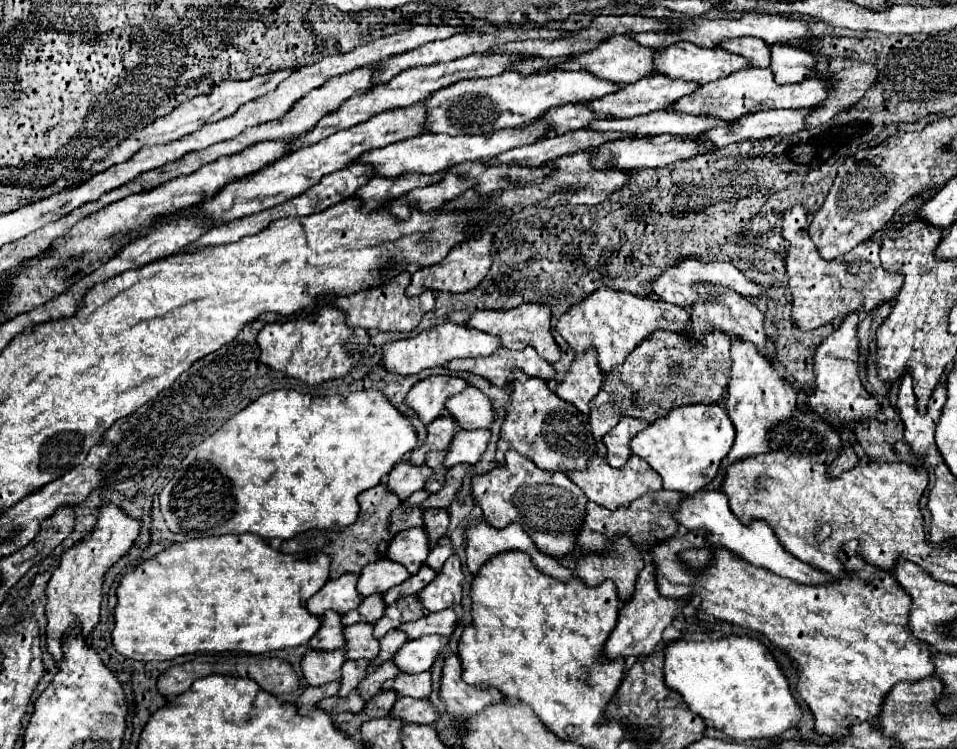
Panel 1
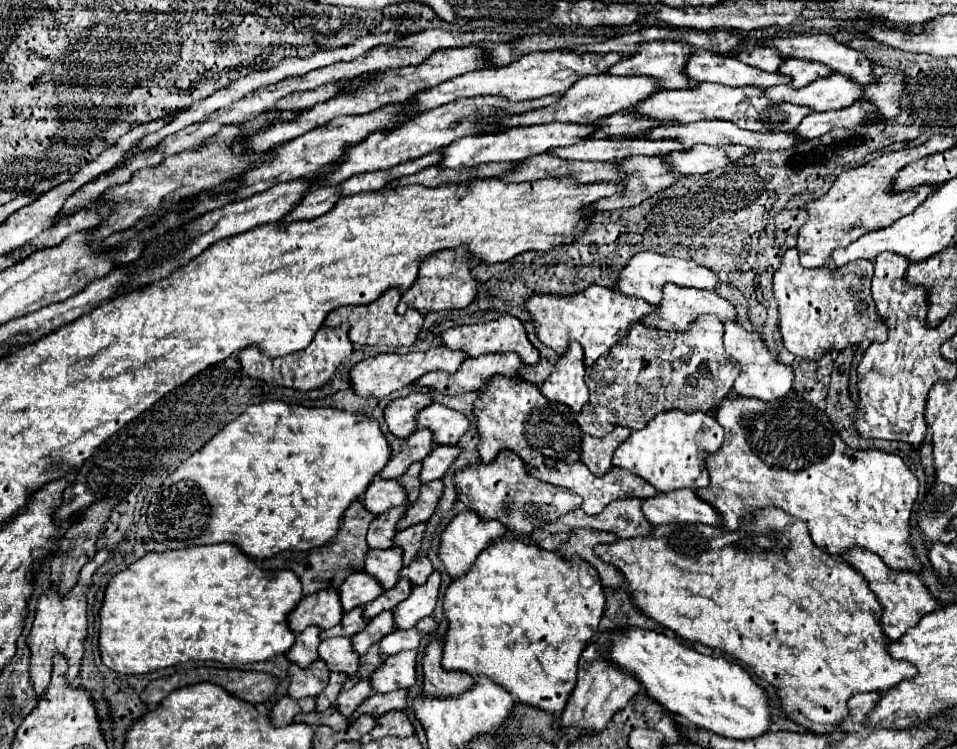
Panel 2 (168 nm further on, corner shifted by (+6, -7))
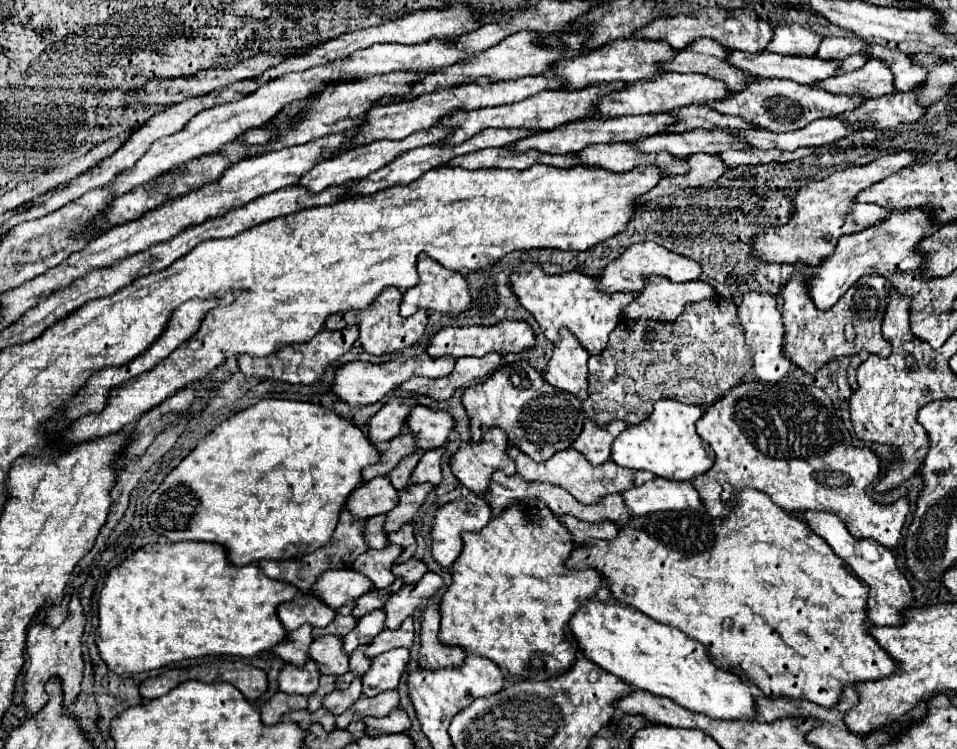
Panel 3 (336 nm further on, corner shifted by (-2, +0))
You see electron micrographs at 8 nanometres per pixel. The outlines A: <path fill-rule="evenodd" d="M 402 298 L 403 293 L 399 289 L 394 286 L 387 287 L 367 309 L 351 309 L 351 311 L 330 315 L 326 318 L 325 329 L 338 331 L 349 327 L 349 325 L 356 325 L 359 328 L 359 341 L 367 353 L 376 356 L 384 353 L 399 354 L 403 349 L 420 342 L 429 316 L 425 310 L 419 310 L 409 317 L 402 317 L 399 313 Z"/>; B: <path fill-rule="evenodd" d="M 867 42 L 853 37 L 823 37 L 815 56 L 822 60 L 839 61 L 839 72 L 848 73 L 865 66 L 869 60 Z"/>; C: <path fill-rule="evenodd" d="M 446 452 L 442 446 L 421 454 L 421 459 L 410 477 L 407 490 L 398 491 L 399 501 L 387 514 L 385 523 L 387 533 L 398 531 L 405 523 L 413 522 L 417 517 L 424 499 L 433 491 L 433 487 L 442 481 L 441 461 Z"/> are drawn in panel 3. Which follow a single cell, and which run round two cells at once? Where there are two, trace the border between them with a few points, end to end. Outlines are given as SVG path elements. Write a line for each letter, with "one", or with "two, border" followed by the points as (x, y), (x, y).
A: one
B: one
C: two, border (409, 484), (426, 481), (435, 485)

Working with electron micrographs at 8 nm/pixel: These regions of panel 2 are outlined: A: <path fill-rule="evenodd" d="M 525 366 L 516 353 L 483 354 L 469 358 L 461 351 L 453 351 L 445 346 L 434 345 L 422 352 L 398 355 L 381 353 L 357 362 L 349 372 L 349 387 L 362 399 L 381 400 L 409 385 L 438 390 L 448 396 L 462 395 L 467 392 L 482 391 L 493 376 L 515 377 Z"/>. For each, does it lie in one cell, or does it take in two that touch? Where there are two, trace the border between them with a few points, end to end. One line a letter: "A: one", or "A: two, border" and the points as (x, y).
A: two, border (468, 357), (452, 372), (442, 369), (430, 371), (421, 375), (414, 383)

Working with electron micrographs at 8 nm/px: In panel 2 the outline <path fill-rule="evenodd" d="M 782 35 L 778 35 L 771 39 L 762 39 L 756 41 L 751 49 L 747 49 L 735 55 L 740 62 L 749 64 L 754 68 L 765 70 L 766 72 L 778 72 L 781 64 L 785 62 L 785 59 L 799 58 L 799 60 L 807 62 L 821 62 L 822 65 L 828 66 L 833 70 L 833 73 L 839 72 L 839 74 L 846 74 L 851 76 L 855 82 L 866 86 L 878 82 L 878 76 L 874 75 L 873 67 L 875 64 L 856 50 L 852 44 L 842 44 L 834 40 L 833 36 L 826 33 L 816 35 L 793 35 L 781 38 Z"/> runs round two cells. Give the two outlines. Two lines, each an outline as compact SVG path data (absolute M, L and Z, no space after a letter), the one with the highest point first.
M826 33L816 34L816 35L793 35L781 38L782 35L778 35L771 39L762 39L761 41L756 41L757 45L771 46L777 49L779 53L785 59L799 58L799 60L807 62L821 62L822 65L828 66L833 70L833 73L839 72L839 74L846 74L851 76L855 82L866 86L868 84L873 84L873 82L878 82L878 76L874 75L873 67L875 64L856 50L852 44L842 44L834 40L833 36Z
M754 44L751 49L738 53L735 58L744 64L772 73L778 72L781 64L785 62L785 57L777 49L757 44Z

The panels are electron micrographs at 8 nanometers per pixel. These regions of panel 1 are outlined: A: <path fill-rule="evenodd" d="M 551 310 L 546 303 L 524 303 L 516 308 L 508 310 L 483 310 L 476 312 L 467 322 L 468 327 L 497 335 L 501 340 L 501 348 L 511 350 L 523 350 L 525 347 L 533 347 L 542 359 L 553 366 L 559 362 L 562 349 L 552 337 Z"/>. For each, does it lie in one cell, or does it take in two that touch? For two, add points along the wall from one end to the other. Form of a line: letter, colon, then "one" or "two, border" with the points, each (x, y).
A: one

